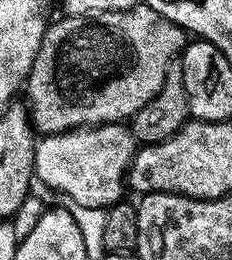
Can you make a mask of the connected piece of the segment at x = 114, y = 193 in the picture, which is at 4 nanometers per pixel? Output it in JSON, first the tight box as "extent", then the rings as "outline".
{"extent":[34,123,136,209],"outline":[[[103,123],[100,125],[90,125],[80,129],[68,129],[60,133],[52,133],[43,136],[41,140],[35,144],[34,147],[34,176],[40,182],[43,181],[50,189],[59,189],[60,192],[66,196],[66,199],[80,203],[84,207],[96,207],[97,209],[106,209],[111,205],[117,205],[119,201],[123,200],[124,193],[122,193],[122,185],[124,189],[124,182],[127,180],[130,172],[130,165],[134,161],[134,154],[136,152],[136,138],[129,128],[122,123]]]}

